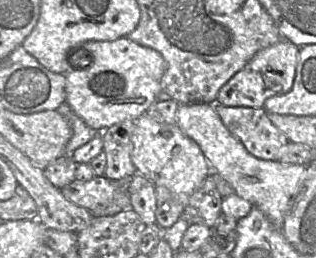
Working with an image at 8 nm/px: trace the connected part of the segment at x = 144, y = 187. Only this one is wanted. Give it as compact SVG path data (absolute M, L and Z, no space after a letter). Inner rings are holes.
M140 174L132 176L127 186L131 209L145 225L156 223L156 195L153 183Z

